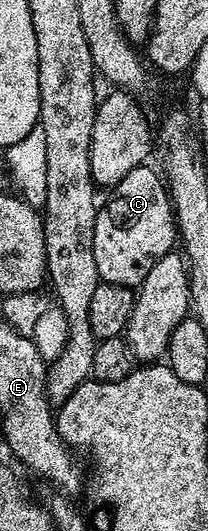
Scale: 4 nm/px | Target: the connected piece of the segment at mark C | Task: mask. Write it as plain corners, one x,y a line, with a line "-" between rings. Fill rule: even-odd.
149,167
131,170
120,180
112,189
113,197
100,205
95,218
95,266
106,284
136,289
151,266
174,251
178,243
177,217
173,215
169,189
162,173

